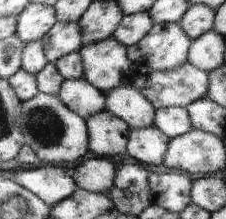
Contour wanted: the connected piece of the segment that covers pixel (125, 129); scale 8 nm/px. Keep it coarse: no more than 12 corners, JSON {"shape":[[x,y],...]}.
{"shape":[[102,111],[88,119],[91,149],[107,158],[128,153],[132,127]]}

